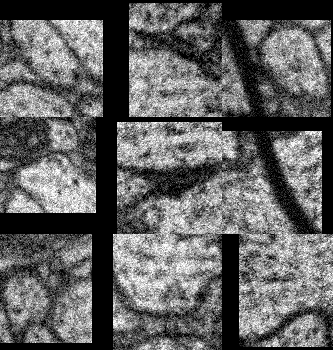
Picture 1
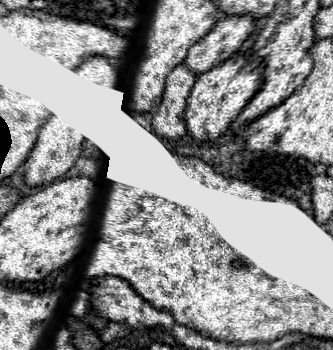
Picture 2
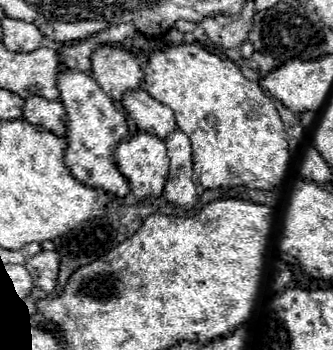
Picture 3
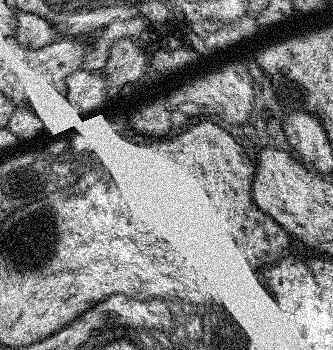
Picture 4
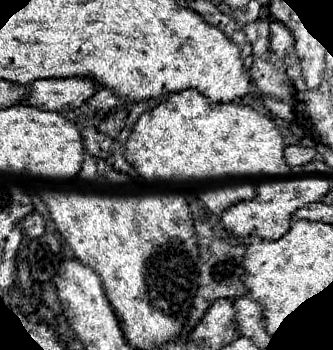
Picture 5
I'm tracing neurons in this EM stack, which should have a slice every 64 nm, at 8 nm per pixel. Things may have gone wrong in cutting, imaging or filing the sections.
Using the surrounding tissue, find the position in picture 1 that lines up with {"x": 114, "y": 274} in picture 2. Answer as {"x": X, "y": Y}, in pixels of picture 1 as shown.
{"x": 303, "y": 310}

